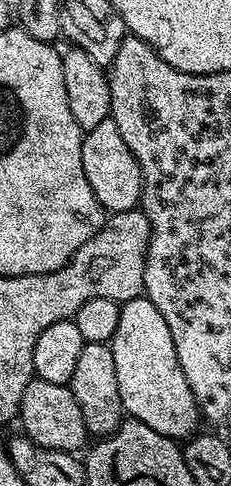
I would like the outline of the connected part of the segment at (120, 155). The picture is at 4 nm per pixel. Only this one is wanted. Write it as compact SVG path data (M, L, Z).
M104 119L95 129L84 132L81 140L83 153L83 173L91 193L101 202L106 212L131 211L141 202L141 170L139 161L127 149L127 141L119 135L119 128L113 119Z

